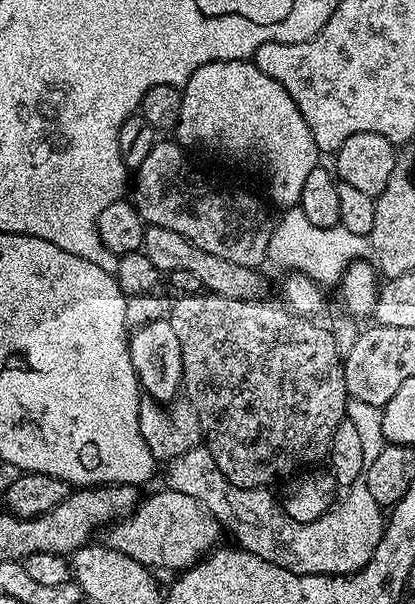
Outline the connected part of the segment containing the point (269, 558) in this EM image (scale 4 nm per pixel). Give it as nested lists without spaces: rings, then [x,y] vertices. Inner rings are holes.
[[[198,446],[181,454],[166,465],[166,487],[173,491],[180,491],[190,498],[195,498],[208,511],[208,514],[219,521],[224,529],[227,528],[235,535],[234,543],[244,548],[249,554],[257,554],[257,558],[265,558],[265,562],[273,562],[273,566],[281,566],[293,574],[317,574],[318,576],[348,576],[364,568],[373,558],[373,550],[377,550],[377,542],[381,542],[381,534],[385,523],[384,509],[369,494],[366,483],[352,484],[346,489],[347,496],[338,501],[331,511],[313,522],[297,522],[289,518],[282,503],[267,488],[238,488],[233,486],[217,470],[217,462],[213,462],[213,454],[209,454],[206,446]]]

